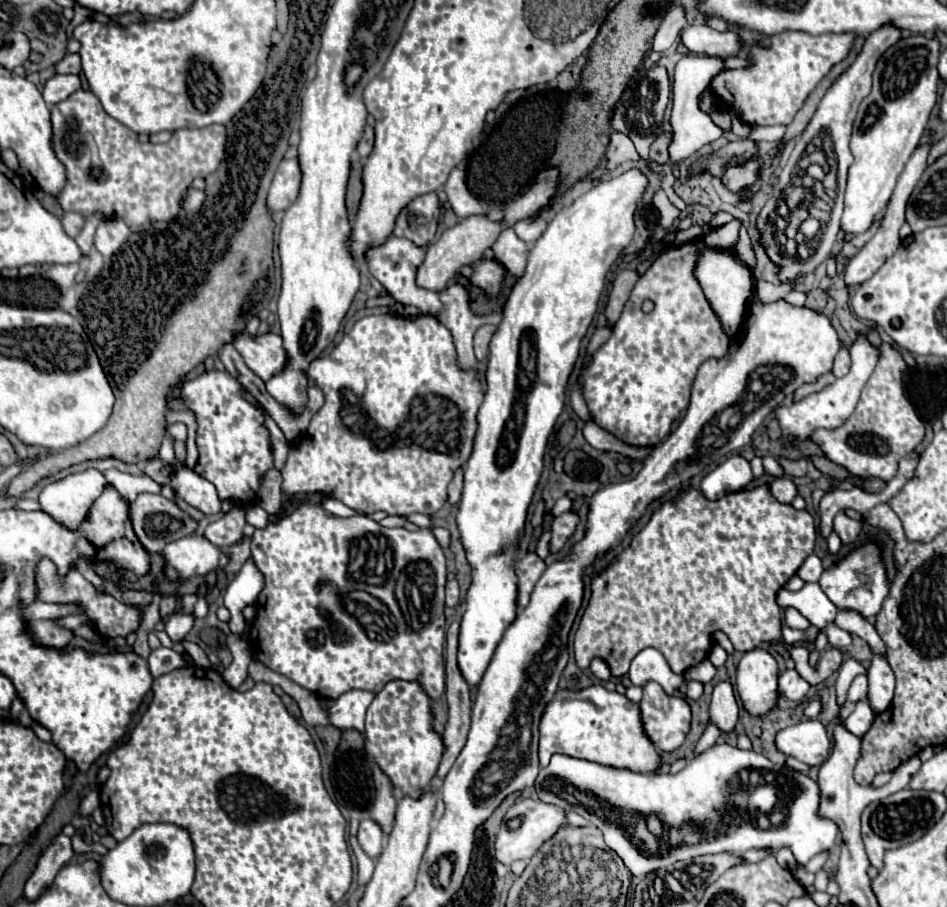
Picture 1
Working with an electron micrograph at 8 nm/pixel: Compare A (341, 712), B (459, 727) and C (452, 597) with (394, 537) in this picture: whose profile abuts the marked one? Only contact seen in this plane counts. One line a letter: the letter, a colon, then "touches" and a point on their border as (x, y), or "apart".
A: touches (351, 690)
B: touches (444, 656)
C: touches (444, 595)

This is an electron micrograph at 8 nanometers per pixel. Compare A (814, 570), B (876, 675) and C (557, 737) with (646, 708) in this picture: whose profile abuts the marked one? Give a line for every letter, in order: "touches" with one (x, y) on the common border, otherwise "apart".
A: apart
B: apart
C: touches (644, 732)

